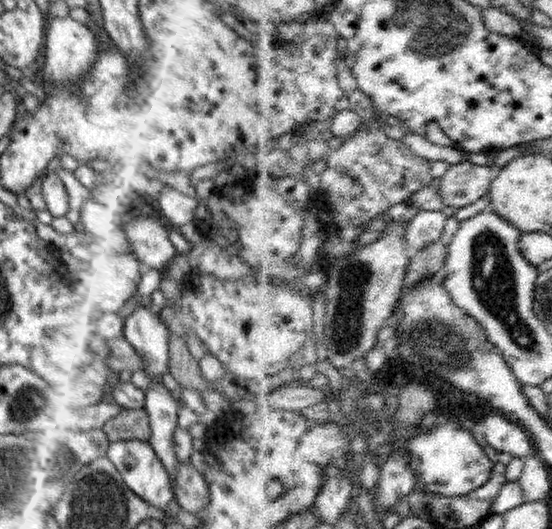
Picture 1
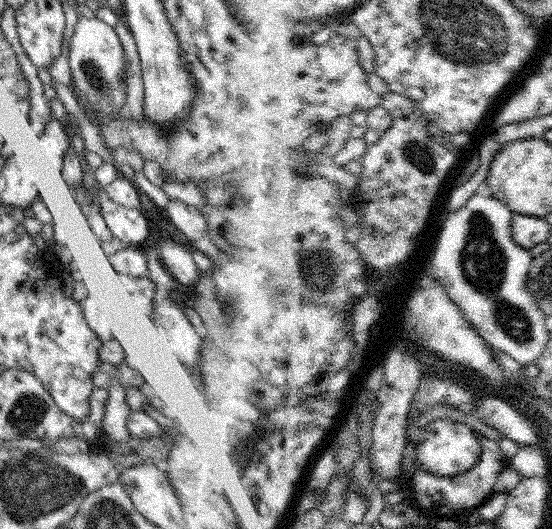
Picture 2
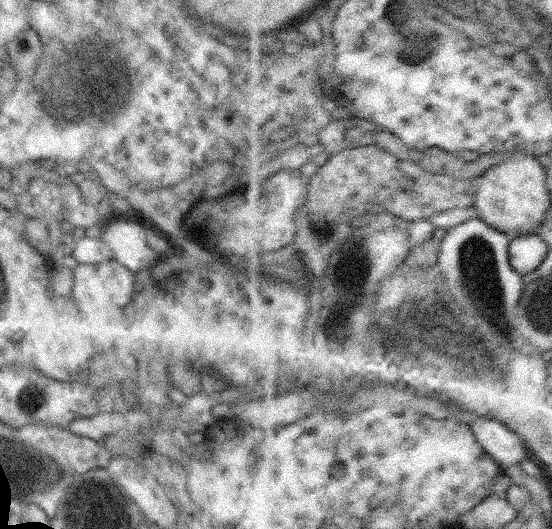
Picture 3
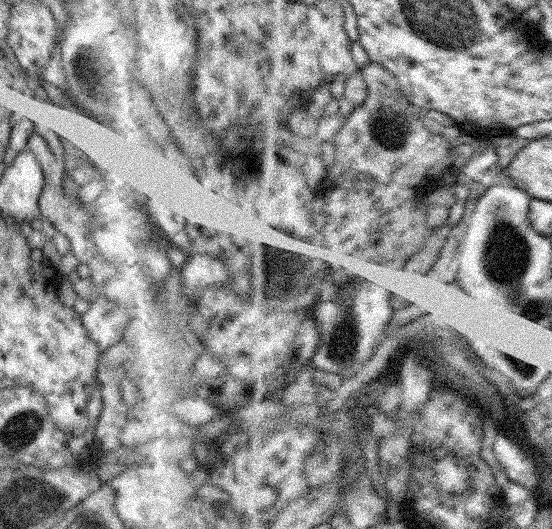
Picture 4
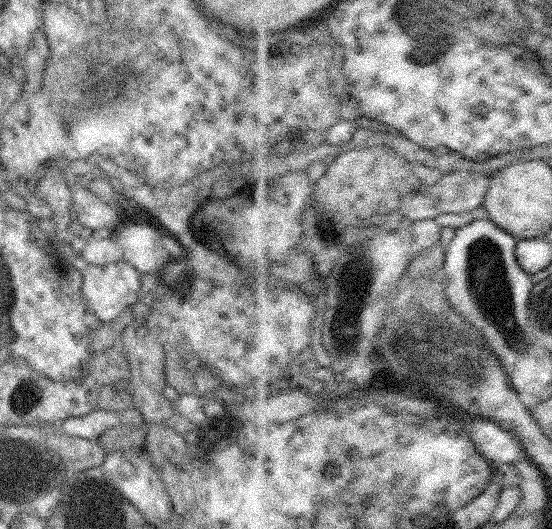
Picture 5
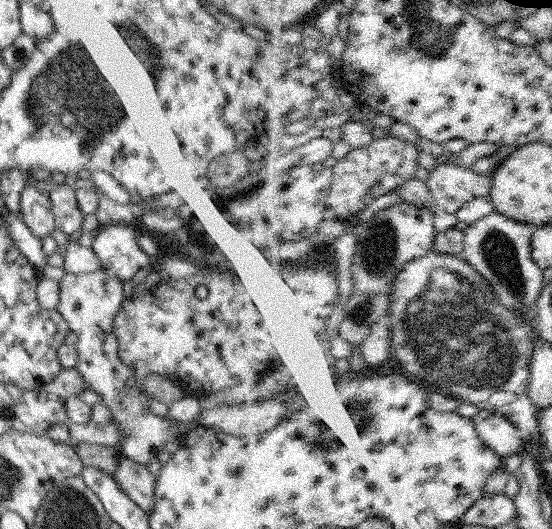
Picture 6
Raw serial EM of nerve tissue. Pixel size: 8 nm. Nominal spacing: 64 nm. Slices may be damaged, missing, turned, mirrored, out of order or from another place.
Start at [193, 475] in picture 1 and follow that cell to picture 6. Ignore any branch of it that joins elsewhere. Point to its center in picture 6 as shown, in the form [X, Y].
[135, 480]

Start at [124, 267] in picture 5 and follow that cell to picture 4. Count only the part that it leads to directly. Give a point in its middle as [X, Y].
[107, 323]

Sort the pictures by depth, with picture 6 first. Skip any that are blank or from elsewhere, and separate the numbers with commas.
6, 3, 5, 1, 2, 4

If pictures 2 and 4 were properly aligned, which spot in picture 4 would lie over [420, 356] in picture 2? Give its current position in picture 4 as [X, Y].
[430, 383]

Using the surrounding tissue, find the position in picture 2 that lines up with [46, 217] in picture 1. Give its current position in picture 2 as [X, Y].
[43, 226]

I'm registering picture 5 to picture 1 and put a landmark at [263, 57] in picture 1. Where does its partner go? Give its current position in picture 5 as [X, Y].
[261, 65]

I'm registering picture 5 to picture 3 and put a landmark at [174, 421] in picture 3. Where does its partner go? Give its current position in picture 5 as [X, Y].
[167, 420]

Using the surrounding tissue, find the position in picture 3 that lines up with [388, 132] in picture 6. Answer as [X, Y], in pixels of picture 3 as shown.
[368, 139]

